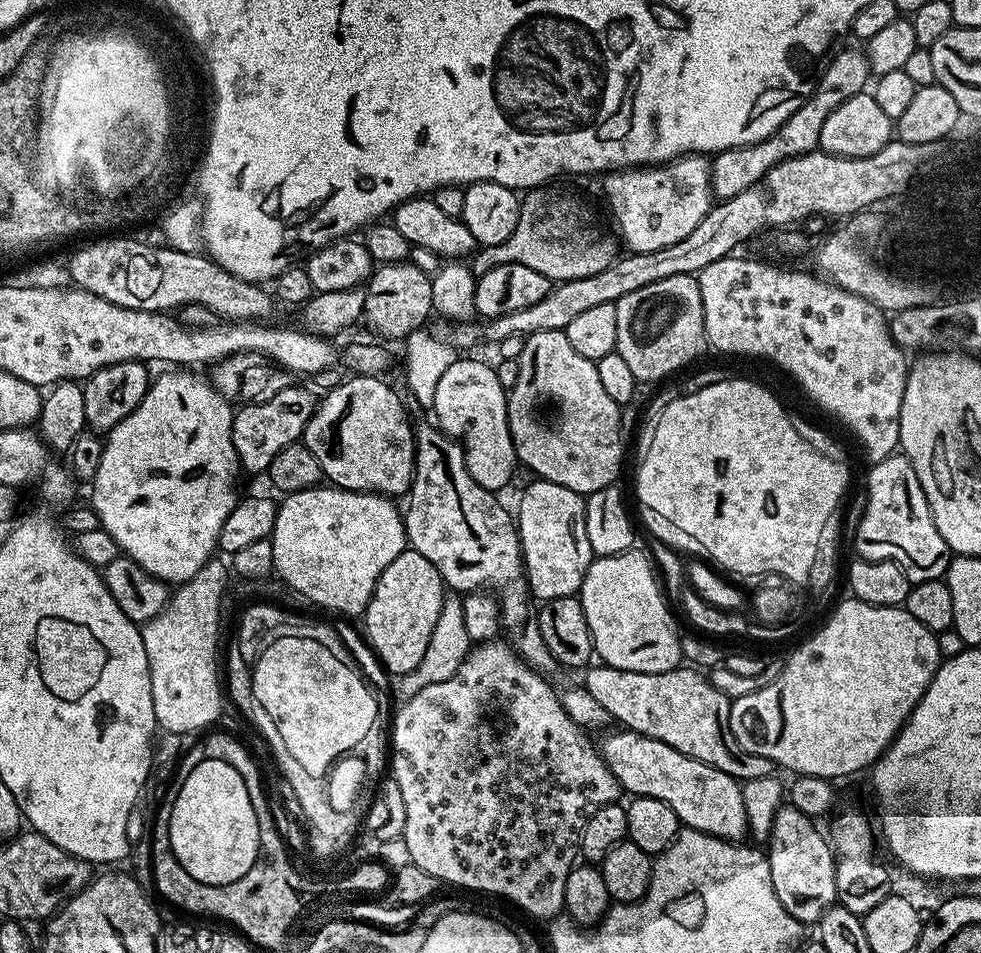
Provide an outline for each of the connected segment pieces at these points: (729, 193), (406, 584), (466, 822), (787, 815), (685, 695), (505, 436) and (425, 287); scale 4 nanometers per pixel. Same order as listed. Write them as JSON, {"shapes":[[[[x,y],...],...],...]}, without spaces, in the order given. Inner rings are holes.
{"shapes":[[[[852,48],[838,52],[823,65],[816,89],[808,95],[806,102],[802,102],[802,106],[798,106],[798,110],[794,110],[794,114],[790,114],[790,118],[786,118],[786,122],[782,122],[782,126],[778,126],[778,130],[774,130],[770,138],[757,144],[717,152],[711,157],[712,191],[720,200],[729,200],[742,194],[742,190],[750,190],[754,182],[762,179],[771,168],[778,166],[783,160],[817,151],[820,148],[820,135],[826,118],[830,118],[830,114],[834,114],[834,110],[838,110],[838,106],[842,106],[846,98],[854,98],[854,94],[869,87],[870,69],[867,55],[863,51],[855,52]]],[[[405,550],[382,570],[368,608],[362,614],[362,631],[372,645],[373,653],[377,657],[380,655],[381,662],[390,671],[397,672],[397,677],[407,676],[416,669],[418,662],[422,662],[438,614],[442,614],[445,595],[446,585],[438,570],[434,570],[434,562],[417,552]]],[[[503,639],[486,640],[477,643],[469,651],[467,658],[458,666],[458,670],[446,682],[434,682],[422,690],[411,693],[408,701],[391,717],[390,720],[390,778],[398,782],[398,790],[402,790],[402,803],[406,805],[406,826],[402,837],[402,845],[408,851],[407,859],[418,865],[426,874],[434,874],[445,885],[457,884],[460,888],[473,888],[476,892],[493,892],[496,896],[505,896],[513,900],[520,908],[525,908],[532,916],[545,922],[559,917],[565,911],[566,878],[570,878],[572,869],[577,867],[580,856],[580,835],[590,822],[593,814],[598,814],[602,806],[617,803],[621,799],[622,789],[618,778],[606,766],[600,749],[587,731],[579,728],[566,714],[556,689],[545,677],[535,672],[529,664],[512,649],[512,645]],[[496,696],[500,708],[504,711],[504,729],[496,733],[484,721],[484,707]]],[[[791,802],[780,805],[774,814],[772,832],[766,841],[766,855],[770,862],[770,878],[774,882],[774,894],[778,894],[778,902],[786,906],[788,913],[805,926],[815,925],[826,914],[828,908],[837,903],[836,890],[836,857],[832,851],[829,837],[816,829],[817,821],[813,817],[802,814]]],[[[681,666],[669,672],[646,674],[599,667],[589,667],[583,673],[582,687],[590,690],[590,695],[612,715],[617,725],[666,742],[666,746],[674,746],[674,750],[730,774],[736,782],[773,775],[774,765],[770,758],[750,754],[738,746],[738,738],[734,738],[730,730],[732,701],[714,687],[703,671]]],[[[458,358],[438,381],[438,390],[434,390],[434,402],[430,408],[436,411],[439,427],[464,447],[470,478],[487,492],[499,493],[500,488],[507,489],[518,461],[508,425],[508,392],[502,382],[498,382],[495,367],[480,360]]],[[[412,263],[379,265],[366,281],[362,320],[363,323],[368,323],[370,331],[385,336],[380,337],[385,341],[403,341],[410,333],[421,331],[428,316],[433,315],[434,290],[431,275]]]]}

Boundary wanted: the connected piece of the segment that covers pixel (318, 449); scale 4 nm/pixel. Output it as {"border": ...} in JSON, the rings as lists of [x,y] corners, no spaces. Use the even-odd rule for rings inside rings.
{"border":[[[353,375],[352,380],[344,380],[337,388],[332,388],[323,397],[319,397],[314,414],[310,418],[310,422],[306,426],[302,443],[310,450],[310,454],[314,454],[314,458],[318,458],[318,466],[320,467],[323,479],[329,485],[337,488],[345,488],[347,492],[375,492],[389,498],[403,497],[405,493],[412,487],[412,475],[416,469],[416,434],[414,431],[413,421],[408,421],[408,412],[404,409],[402,401],[396,397],[396,392],[390,385],[380,376],[357,376]]]}

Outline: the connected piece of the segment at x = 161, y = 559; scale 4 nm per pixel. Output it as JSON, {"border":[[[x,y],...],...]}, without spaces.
{"border":[[[168,370],[165,372],[168,372],[165,376],[160,376],[157,380],[155,377],[149,383],[148,392],[142,398],[142,402],[138,402],[136,409],[125,420],[118,422],[118,426],[114,426],[111,432],[107,433],[102,450],[102,462],[98,462],[98,474],[94,474],[94,478],[90,481],[90,488],[92,488],[90,505],[100,519],[100,527],[108,531],[110,538],[114,538],[114,542],[118,542],[123,555],[138,562],[138,566],[142,566],[142,570],[146,570],[154,578],[163,580],[169,586],[179,586],[194,578],[194,574],[201,570],[208,560],[213,559],[220,543],[222,526],[226,526],[226,518],[230,518],[230,510],[234,510],[238,499],[236,479],[242,476],[242,469],[232,441],[234,408],[233,405],[228,405],[231,404],[229,397],[223,396],[205,377],[203,380],[202,377],[195,376],[192,373],[195,371]]]}

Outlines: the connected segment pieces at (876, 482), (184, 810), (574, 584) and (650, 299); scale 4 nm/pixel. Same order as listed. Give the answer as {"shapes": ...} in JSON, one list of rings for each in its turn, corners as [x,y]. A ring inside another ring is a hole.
{"shapes":[[[[893,454],[884,460],[875,461],[871,467],[868,472],[868,501],[864,504],[860,525],[856,528],[855,555],[861,560],[894,560],[913,584],[941,579],[948,570],[950,549],[942,534],[938,534],[938,526],[934,526],[934,518],[930,514],[930,506],[922,490],[922,482],[918,482],[914,466],[907,456]]],[[[204,764],[204,768],[192,772],[188,784],[178,784],[174,798],[176,816],[172,816],[172,844],[176,844],[180,860],[184,860],[200,880],[232,880],[232,876],[240,876],[240,872],[252,864],[252,856],[256,856],[256,820],[252,820],[256,808],[248,808],[248,796],[244,796],[240,776],[236,776],[232,768],[224,768],[224,764]]],[[[539,478],[530,486],[526,486],[519,496],[518,531],[520,533],[520,550],[524,554],[524,575],[528,577],[529,593],[535,599],[537,596],[537,601],[540,602],[577,595],[586,578],[586,570],[594,559],[590,537],[586,534],[585,497],[566,486],[558,486],[558,482]]],[[[695,275],[662,278],[662,282],[650,282],[634,294],[616,301],[618,314],[618,338],[616,350],[630,365],[636,381],[658,382],[671,372],[687,366],[706,349],[704,315],[700,282]]]]}

